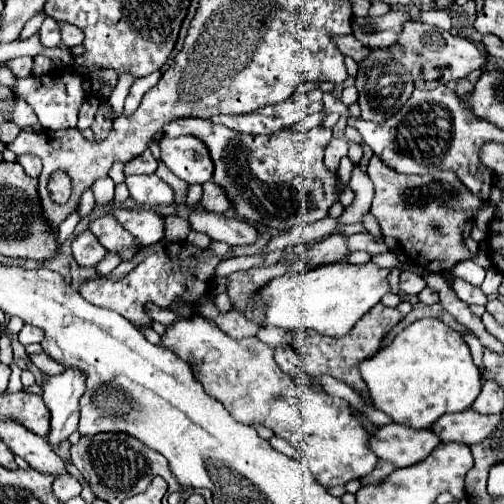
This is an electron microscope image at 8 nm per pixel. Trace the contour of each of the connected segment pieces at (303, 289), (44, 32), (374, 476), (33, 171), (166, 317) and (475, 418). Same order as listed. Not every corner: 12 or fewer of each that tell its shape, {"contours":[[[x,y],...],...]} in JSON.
{"contours":[[[330,263],[274,277],[246,315],[344,337],[390,291],[388,269]],[[46,17],[40,27],[44,47],[60,45],[60,25]],[[378,461],[374,471],[364,475],[362,485],[378,483],[396,467]],[[20,155],[18,163],[30,177],[38,177],[42,161],[36,155]],[[148,309],[148,317],[170,325],[178,315],[168,309]],[[466,409],[430,429],[442,443],[470,447],[488,437],[500,415]]]}

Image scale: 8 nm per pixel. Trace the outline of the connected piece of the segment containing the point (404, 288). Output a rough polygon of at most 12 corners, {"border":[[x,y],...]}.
{"border":[[414,271],[400,273],[400,291],[414,297],[424,287],[424,281]]}

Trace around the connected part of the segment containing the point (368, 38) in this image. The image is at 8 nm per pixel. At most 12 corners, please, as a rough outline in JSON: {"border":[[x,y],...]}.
{"border":[[404,11],[356,17],[354,37],[370,49],[396,43]]}

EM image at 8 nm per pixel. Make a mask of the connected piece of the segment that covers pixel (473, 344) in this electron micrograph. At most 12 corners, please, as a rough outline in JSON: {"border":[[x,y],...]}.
{"border":[[462,335],[472,351],[472,359],[482,369],[482,343],[470,335]]}

